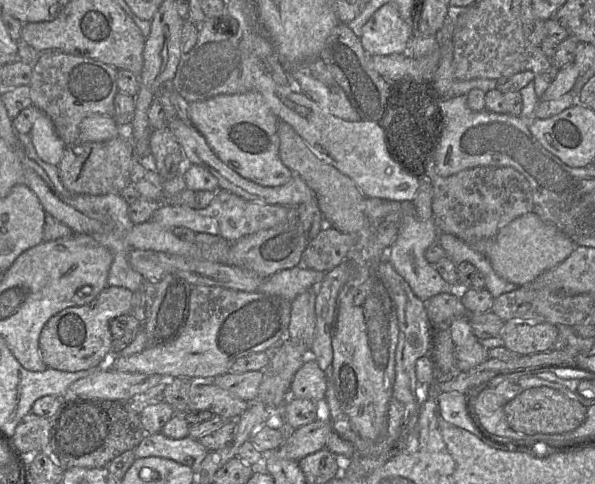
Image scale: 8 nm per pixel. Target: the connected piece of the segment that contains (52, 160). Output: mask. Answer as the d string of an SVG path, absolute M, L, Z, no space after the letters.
M39 111L30 131L31 142L38 157L50 165L58 165L65 148L50 118Z

